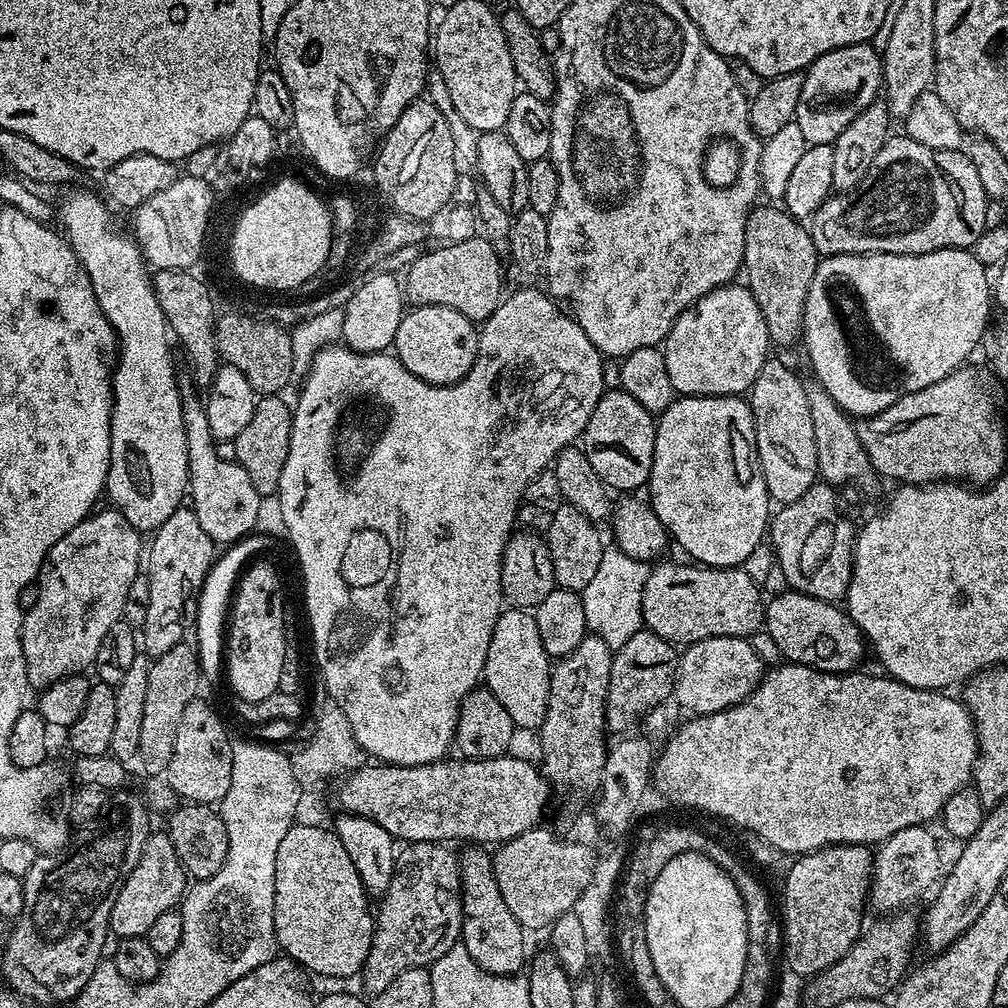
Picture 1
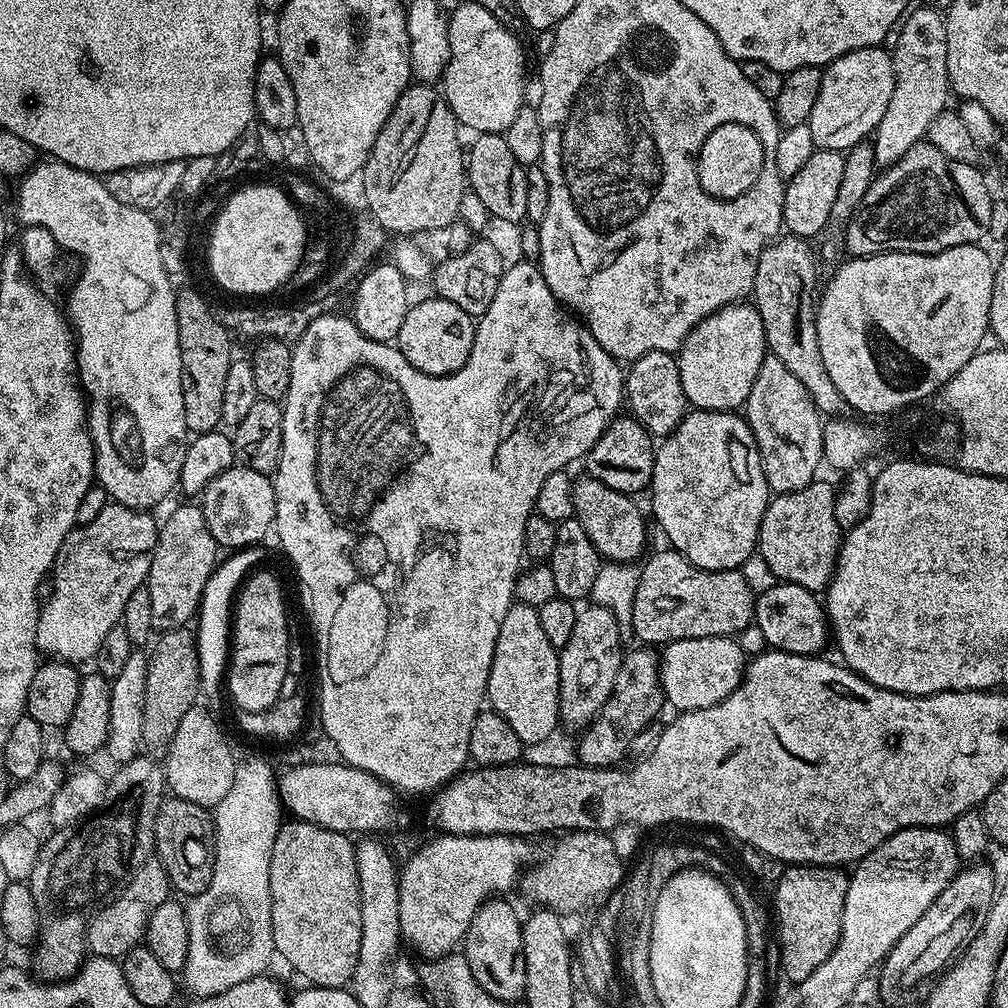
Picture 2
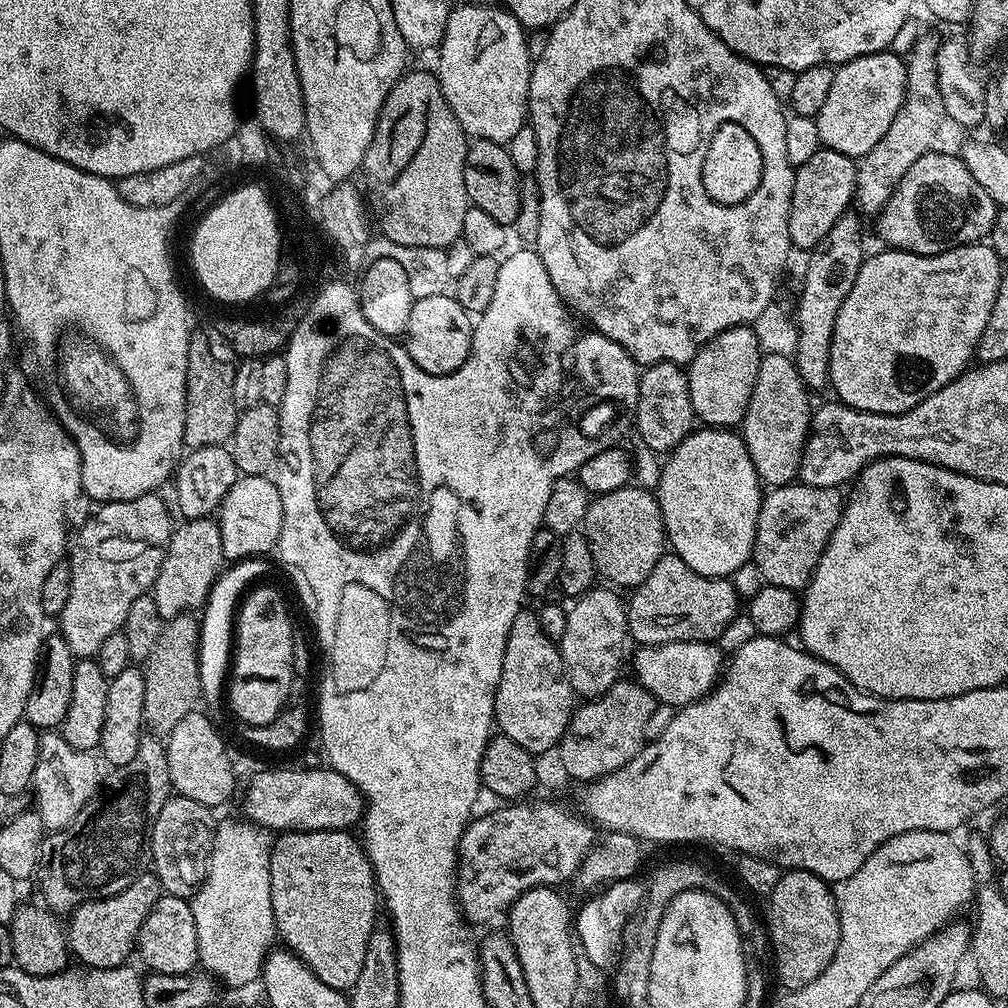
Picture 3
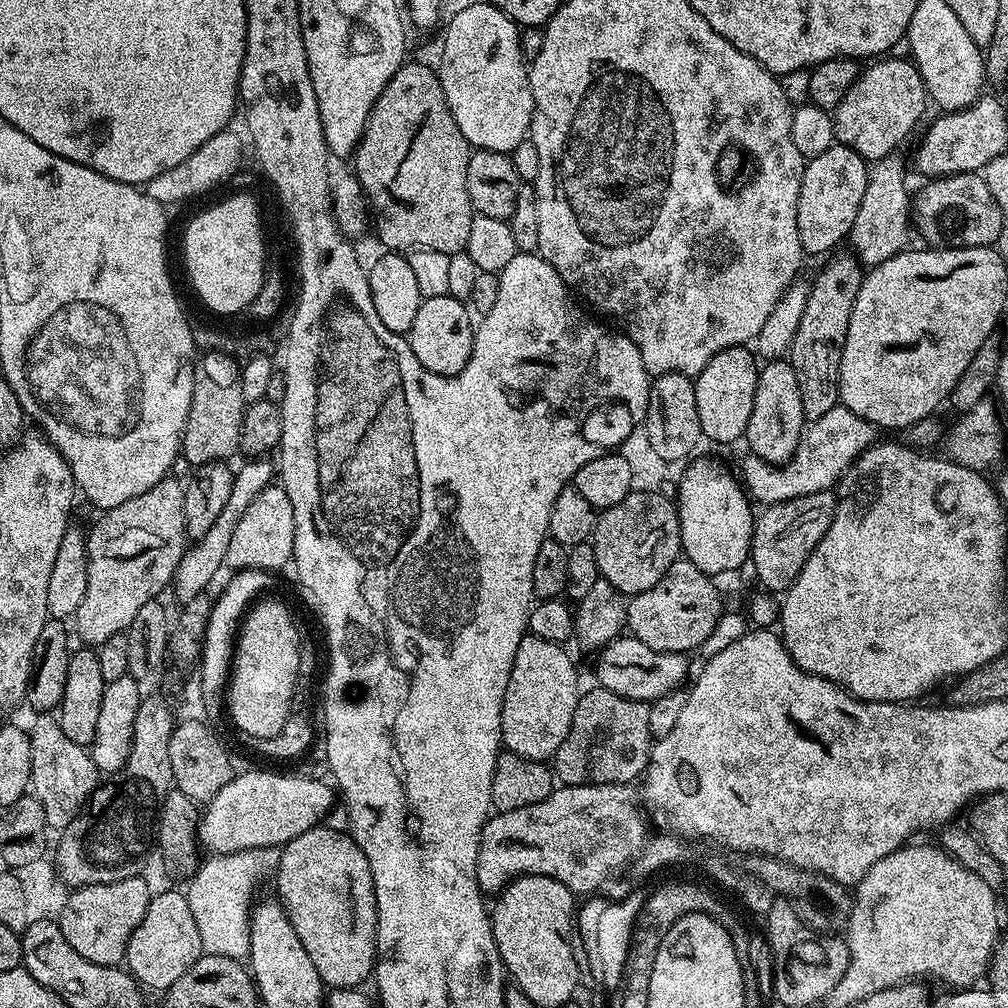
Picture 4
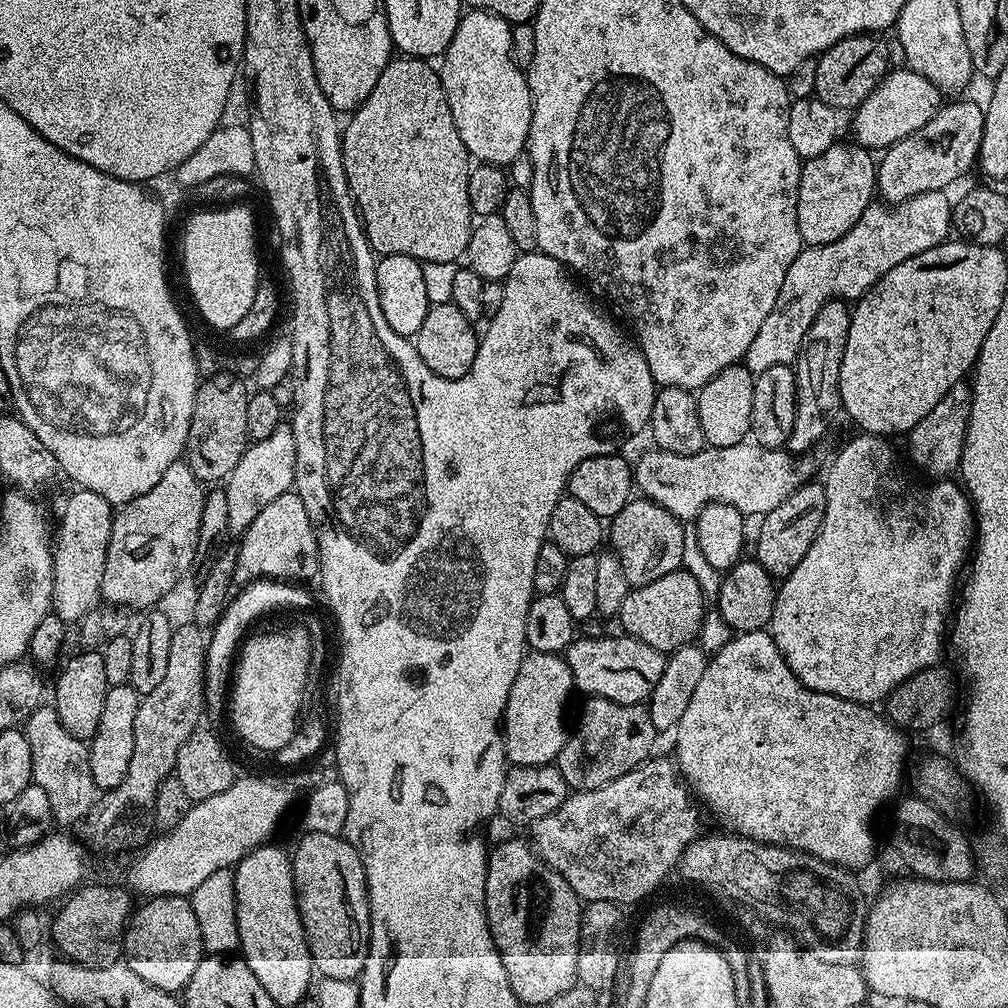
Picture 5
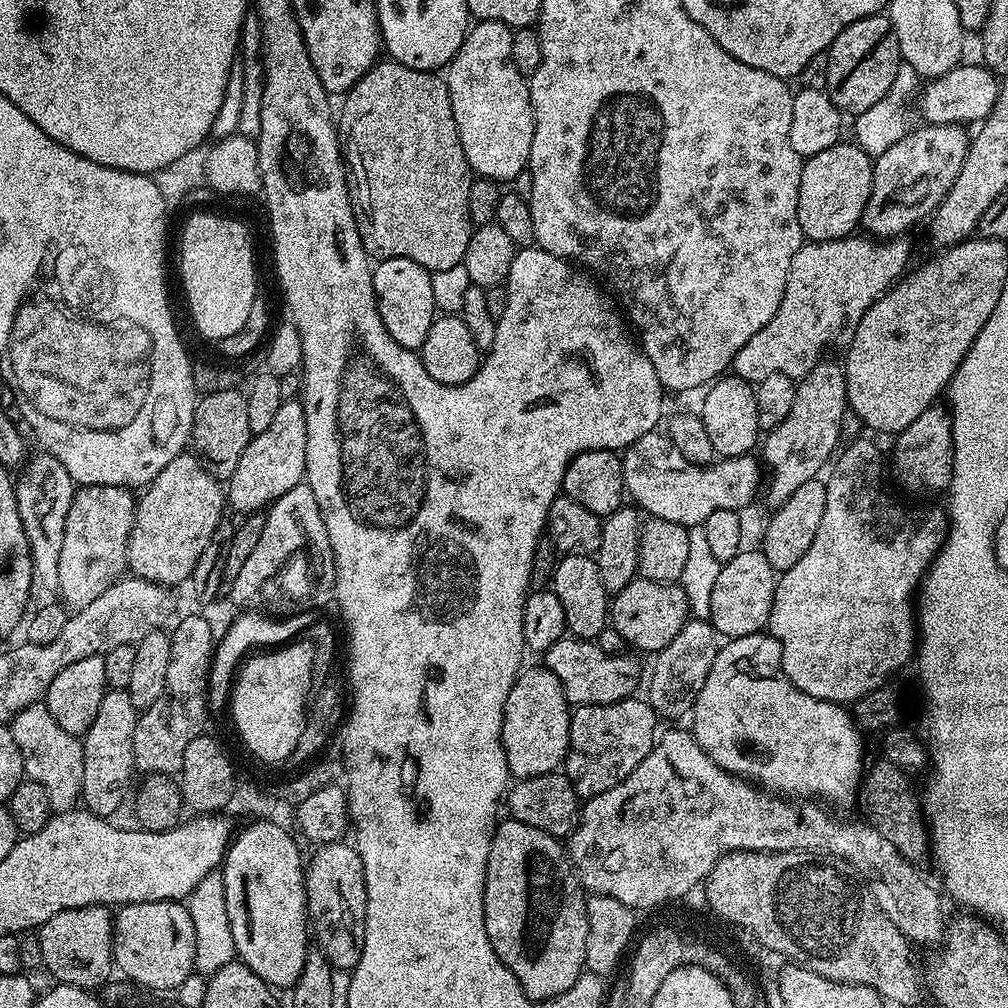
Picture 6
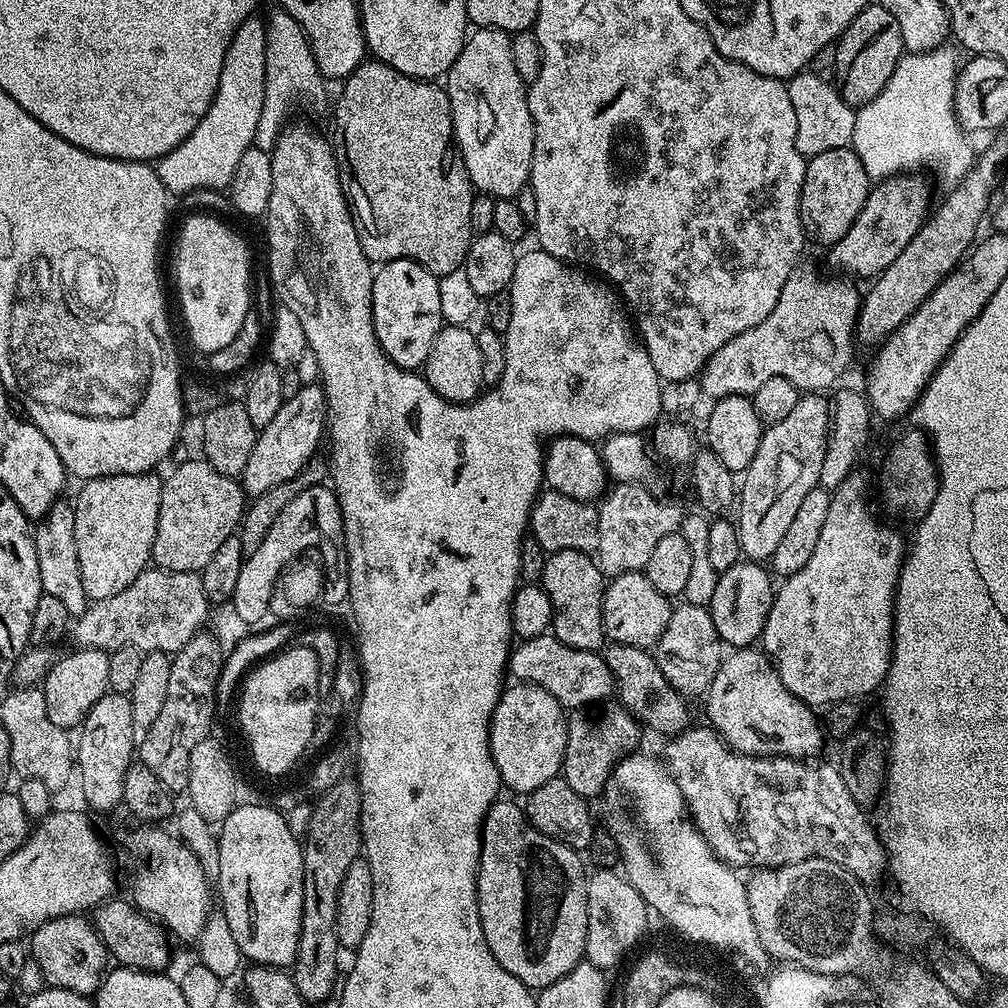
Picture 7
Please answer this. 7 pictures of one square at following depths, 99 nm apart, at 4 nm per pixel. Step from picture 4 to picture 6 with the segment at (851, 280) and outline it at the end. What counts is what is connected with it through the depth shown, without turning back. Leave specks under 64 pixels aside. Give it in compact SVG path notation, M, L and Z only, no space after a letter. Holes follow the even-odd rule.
M821 359L814 370L797 383L790 414L763 437L762 460L766 465L766 488L768 484L768 500L772 506L784 504L802 482L817 479L821 475L820 467L827 465L837 451L836 443L844 428L844 412L846 416L849 411L848 395L843 367L828 359Z

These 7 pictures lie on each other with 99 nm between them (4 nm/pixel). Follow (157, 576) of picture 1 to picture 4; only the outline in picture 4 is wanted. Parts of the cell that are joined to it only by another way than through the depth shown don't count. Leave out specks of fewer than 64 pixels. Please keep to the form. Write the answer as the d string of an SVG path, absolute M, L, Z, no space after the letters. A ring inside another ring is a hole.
M256 458L251 462L244 462L248 464L242 465L240 469L238 467L235 469L230 502L226 502L222 514L218 514L214 526L210 526L210 530L206 530L206 534L202 534L200 540L189 543L185 547L184 557L178 562L178 570L174 577L177 601L189 600L199 592L205 591L209 587L208 583L219 574L220 568L225 567L226 550L230 547L234 526L238 526L238 518L242 518L242 514L246 514L246 506L250 506L250 502L254 502L254 498L258 498L261 490L273 483L274 464L273 461L272 464L270 461L271 459L268 458Z

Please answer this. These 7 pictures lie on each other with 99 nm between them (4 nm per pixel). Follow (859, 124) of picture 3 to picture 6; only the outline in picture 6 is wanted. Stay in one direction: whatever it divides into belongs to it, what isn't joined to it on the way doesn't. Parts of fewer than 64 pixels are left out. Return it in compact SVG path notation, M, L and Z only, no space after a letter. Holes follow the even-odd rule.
M961 62L946 74L933 76L919 89L918 104L920 100L920 116L924 124L959 124L961 126L972 126L977 122L983 122L994 110L994 102L1000 93L1000 80L996 73L990 71L983 63L967 64Z

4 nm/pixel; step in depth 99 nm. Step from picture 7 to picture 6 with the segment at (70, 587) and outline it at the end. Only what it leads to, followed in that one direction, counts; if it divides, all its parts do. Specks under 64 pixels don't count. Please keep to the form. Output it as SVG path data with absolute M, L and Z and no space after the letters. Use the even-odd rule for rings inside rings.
M40 450L37 456L23 465L22 471L15 477L16 501L18 502L18 518L22 518L22 530L26 530L26 542L30 546L32 559L32 579L37 585L52 590L59 589L58 558L62 555L62 537L66 534L66 514L70 514L70 502L74 498L77 485L66 474L66 466L58 462L50 453Z

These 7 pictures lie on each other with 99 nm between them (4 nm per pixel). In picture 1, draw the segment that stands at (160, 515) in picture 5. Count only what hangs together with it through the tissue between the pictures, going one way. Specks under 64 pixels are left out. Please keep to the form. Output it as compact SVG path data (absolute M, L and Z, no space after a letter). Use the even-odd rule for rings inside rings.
M109 510L109 512L93 511L82 522L78 522L78 526L74 526L74 530L70 530L62 538L58 538L58 542L54 542L54 546L48 551L48 556L44 559L43 566L40 567L38 577L38 585L40 589L36 592L36 601L32 605L27 605L24 613L24 621L22 622L22 630L20 631L20 641L22 642L22 654L26 658L26 674L28 675L27 683L33 684L36 690L43 690L52 684L57 684L62 678L67 676L75 676L85 671L84 667L91 665L95 661L98 654L98 646L102 646L102 638L106 638L106 633L110 631L110 626L114 626L124 615L124 607L126 606L126 594L130 594L130 582L134 582L134 578L138 575L142 568L142 548L140 552L141 533L136 531L134 526L130 526L130 522L126 522L126 518L120 512Z

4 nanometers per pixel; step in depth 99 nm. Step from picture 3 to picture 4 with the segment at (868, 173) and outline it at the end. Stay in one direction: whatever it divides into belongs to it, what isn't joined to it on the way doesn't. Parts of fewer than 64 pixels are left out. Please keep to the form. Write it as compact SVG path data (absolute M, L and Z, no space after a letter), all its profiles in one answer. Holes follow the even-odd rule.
M869 175L866 194L862 194L858 214L846 236L852 243L851 251L861 265L881 264L886 262L886 258L897 256L909 247L908 224L910 228L910 213L913 208L913 197L912 200L908 197L908 188L902 177Z

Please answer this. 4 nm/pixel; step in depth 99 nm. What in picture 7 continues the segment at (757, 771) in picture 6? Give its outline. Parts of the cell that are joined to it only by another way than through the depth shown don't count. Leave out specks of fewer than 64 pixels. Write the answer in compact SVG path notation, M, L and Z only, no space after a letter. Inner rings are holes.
M756 646L737 648L729 651L718 666L718 674L714 674L712 684L708 687L706 701L708 700L707 723L715 728L720 739L747 756L790 756L793 758L816 758L820 747L826 741L826 732L813 709L804 704L782 682L775 663L767 652Z

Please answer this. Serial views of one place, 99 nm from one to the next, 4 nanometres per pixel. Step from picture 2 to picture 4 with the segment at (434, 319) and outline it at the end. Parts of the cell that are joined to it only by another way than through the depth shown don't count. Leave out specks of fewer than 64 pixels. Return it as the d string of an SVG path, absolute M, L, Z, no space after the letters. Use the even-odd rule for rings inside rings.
M450 295L421 299L418 314L414 314L414 322L406 333L408 345L414 350L414 358L418 358L426 370L439 376L459 374L466 362L470 362L476 341L471 315L473 313L465 301L455 300Z

